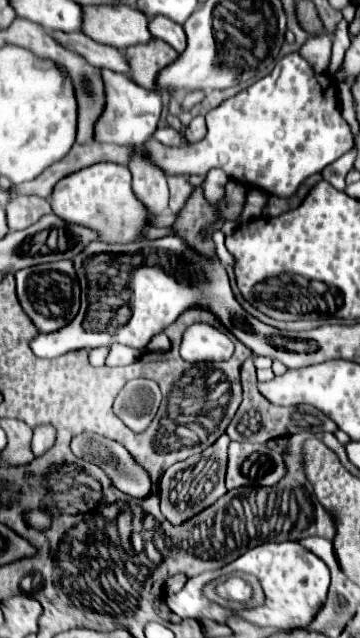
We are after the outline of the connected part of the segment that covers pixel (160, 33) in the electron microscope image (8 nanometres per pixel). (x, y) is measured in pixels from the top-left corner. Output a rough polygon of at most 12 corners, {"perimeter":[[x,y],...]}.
{"perimeter":[[165,16],[151,20],[155,38],[179,54],[187,46],[185,30]]}

